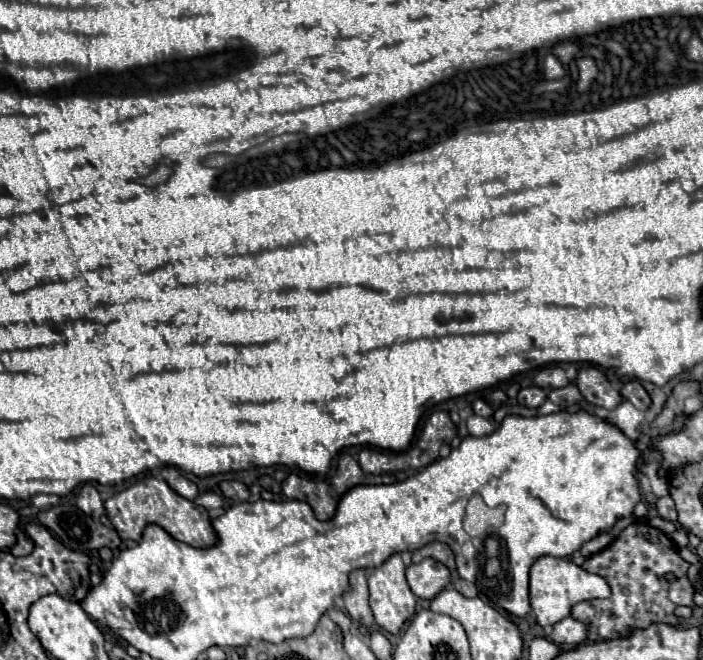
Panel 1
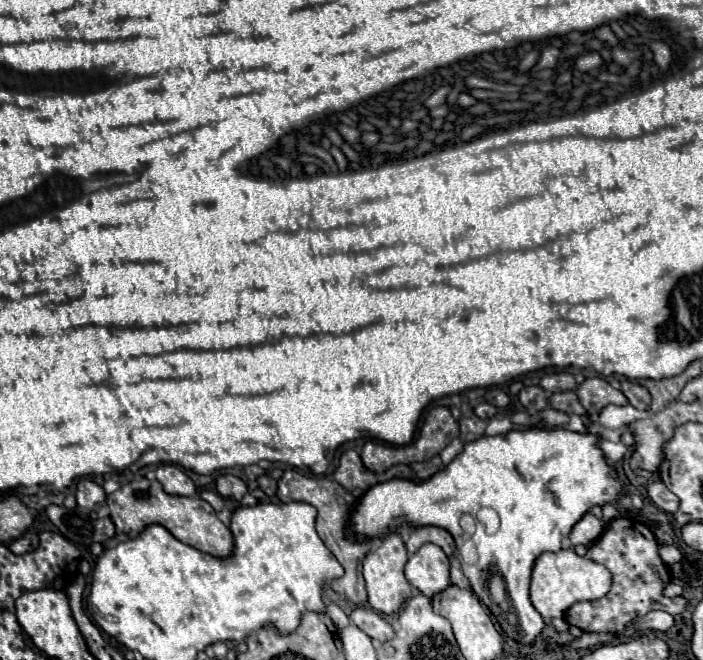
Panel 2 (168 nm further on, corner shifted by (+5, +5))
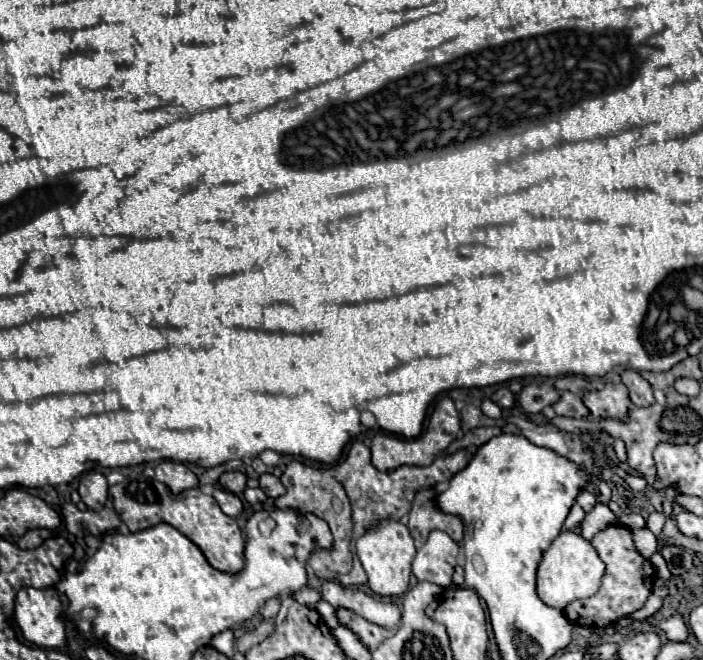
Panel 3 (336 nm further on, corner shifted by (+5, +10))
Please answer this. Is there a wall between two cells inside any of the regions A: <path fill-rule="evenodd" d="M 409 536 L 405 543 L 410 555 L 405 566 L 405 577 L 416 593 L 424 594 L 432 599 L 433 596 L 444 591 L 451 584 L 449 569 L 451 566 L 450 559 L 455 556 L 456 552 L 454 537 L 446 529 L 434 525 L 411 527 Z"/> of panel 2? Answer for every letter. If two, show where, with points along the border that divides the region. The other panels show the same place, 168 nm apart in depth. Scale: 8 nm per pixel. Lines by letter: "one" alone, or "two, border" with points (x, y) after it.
A: two, border (410, 555), (422, 544), (432, 543), (437, 544), (450, 558)

